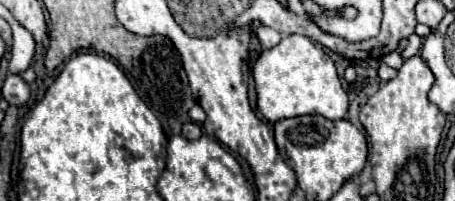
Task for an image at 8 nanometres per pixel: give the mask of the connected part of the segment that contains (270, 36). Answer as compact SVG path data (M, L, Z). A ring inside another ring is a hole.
M258 27L256 29L256 37L260 39L260 43L262 43L264 49L276 47L276 43L280 43L280 39L282 39L282 35L278 31L270 29L270 27Z

